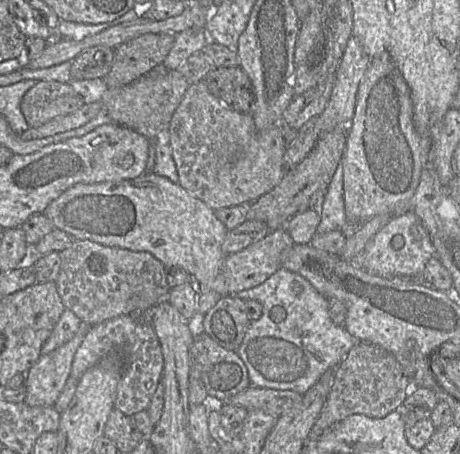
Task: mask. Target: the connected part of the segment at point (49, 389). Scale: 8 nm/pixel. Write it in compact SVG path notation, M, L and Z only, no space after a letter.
M81 322L74 337L52 352L41 355L26 372L26 396L29 406L54 406L70 377L72 362L91 325Z

